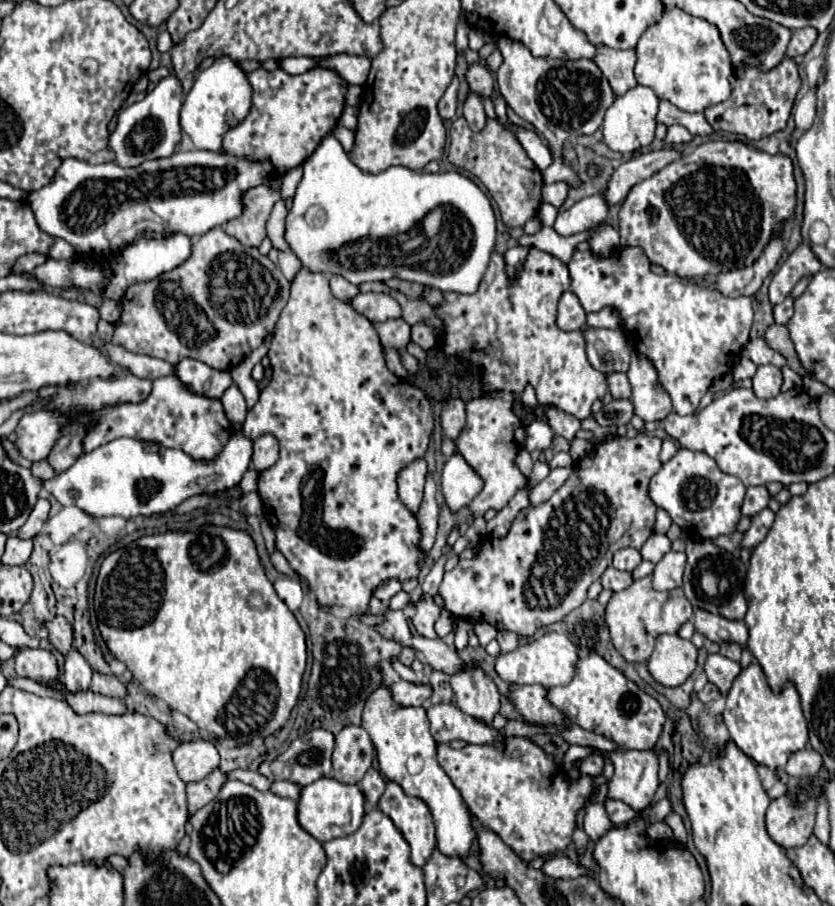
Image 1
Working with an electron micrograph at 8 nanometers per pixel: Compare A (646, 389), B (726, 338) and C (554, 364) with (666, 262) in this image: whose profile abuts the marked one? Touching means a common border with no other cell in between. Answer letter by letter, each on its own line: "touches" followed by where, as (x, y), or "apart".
A: apart
B: touches (641, 250)
C: apart

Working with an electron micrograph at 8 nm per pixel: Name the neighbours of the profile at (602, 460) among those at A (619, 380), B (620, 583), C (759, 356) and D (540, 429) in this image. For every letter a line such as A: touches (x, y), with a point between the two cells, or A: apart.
A: apart
B: touches (604, 572)
C: apart
D: apart

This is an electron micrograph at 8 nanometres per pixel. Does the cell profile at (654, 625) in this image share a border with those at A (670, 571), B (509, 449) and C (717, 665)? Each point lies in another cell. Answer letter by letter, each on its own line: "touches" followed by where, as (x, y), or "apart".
A: touches (662, 590)
B: apart
C: apart

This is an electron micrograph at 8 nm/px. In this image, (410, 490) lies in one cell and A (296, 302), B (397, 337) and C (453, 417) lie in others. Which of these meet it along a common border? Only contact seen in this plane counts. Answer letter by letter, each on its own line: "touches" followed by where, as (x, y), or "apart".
A: touches (397, 485)
B: apart
C: apart

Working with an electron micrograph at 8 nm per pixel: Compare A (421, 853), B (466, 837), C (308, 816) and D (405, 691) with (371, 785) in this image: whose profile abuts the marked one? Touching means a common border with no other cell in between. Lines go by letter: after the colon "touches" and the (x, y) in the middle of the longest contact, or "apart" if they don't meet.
A: touches (383, 793)
B: touches (382, 774)
C: touches (362, 795)
D: apart

